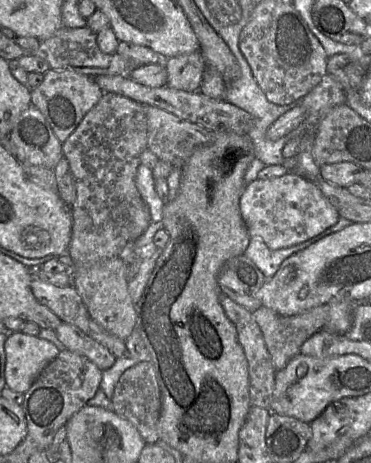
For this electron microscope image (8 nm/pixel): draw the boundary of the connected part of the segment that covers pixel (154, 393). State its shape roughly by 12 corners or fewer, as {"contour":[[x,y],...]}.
{"contour":[[151,362],[127,369],[111,400],[146,444],[159,443],[162,397]]}

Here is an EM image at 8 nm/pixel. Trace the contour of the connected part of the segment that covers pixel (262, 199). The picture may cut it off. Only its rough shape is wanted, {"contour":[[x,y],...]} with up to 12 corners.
{"contour":[[296,172],[246,184],[240,212],[271,249],[341,218]]}

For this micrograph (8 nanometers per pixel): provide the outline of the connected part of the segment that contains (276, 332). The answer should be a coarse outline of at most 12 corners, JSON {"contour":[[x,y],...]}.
{"contour":[[330,306],[293,316],[252,312],[276,371],[321,330]]}

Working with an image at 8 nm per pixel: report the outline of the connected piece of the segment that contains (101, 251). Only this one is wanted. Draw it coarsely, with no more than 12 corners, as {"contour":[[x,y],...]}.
{"contour":[[104,93],[63,142],[74,268],[123,257],[145,105]]}

